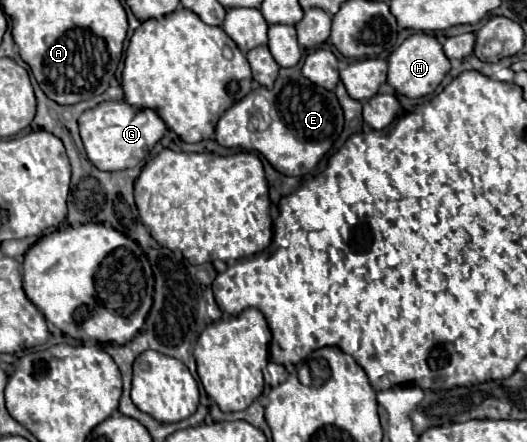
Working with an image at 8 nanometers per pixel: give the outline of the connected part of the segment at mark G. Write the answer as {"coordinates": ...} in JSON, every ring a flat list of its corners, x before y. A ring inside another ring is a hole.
{"coordinates":[[103,101,97,107,87,109,79,117,79,131,81,131,87,157,97,169,121,171,121,169,135,167,139,161,143,161,149,155,149,151,155,147,155,143,161,141,161,137,167,131,167,125,153,109,135,111,125,101,121,103]]}

